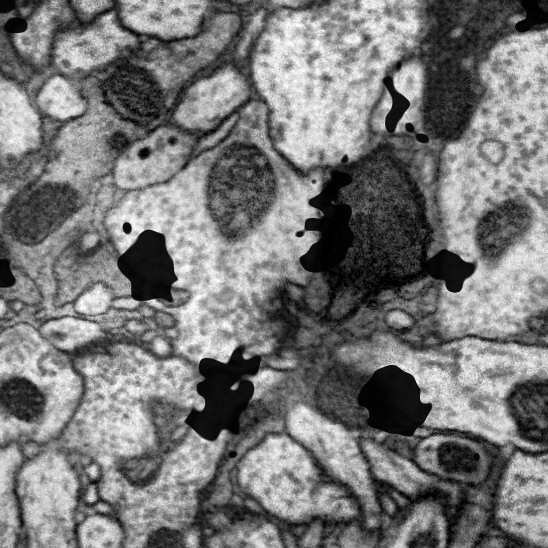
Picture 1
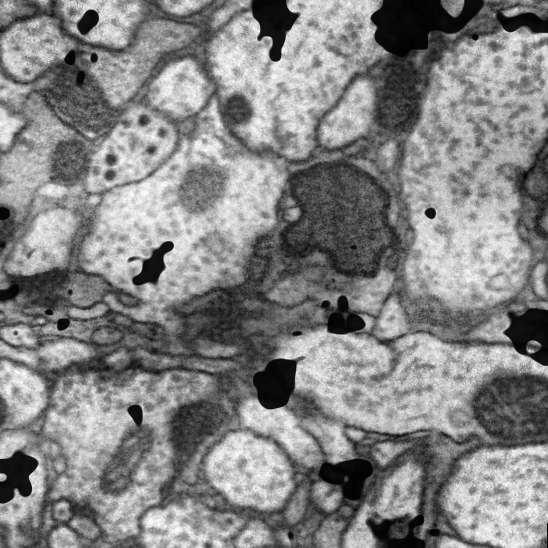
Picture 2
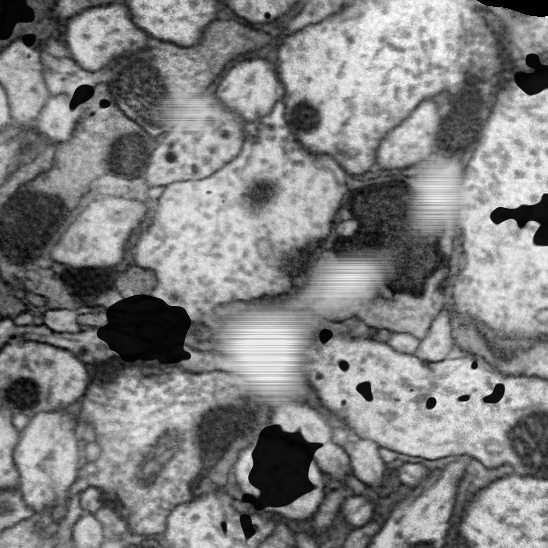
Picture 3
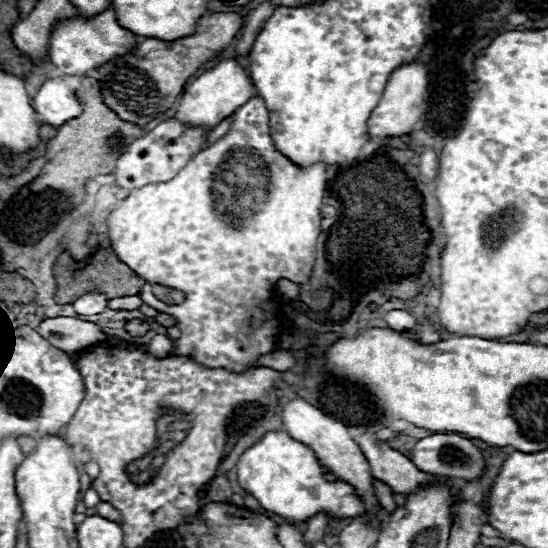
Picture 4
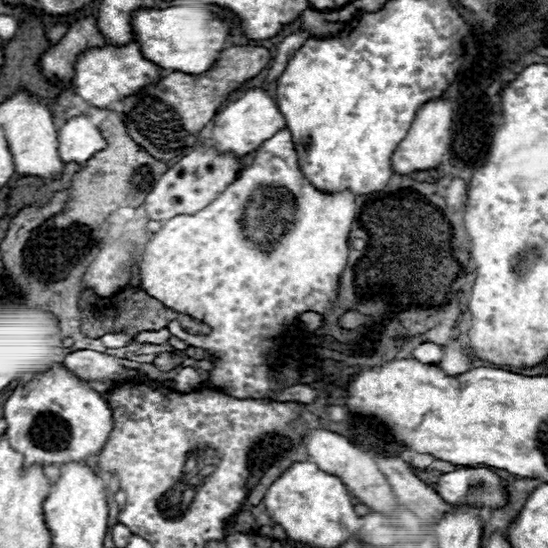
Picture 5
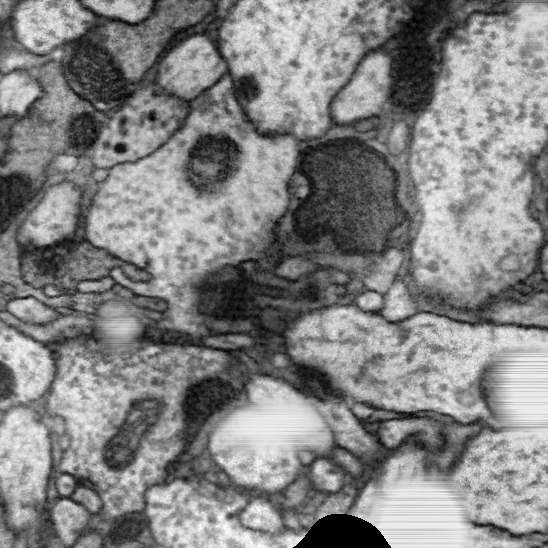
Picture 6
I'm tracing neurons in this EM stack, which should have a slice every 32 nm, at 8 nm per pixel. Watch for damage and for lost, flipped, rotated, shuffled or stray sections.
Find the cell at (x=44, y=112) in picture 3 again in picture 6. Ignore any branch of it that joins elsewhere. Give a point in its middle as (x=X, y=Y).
(x=16, y=91)

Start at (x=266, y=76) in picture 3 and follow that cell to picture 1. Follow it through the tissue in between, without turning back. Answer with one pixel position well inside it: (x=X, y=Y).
(x=214, y=97)

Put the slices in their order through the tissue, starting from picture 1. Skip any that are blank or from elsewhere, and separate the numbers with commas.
1, 4, 5, 6, 2, 3

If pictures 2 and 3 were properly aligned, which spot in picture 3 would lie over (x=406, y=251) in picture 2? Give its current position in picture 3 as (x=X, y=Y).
(x=457, y=276)

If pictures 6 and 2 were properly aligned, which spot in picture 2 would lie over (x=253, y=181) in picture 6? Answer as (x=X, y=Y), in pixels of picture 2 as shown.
(x=243, y=205)

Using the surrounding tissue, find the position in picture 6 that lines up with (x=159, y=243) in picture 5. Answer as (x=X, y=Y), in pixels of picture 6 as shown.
(x=101, y=192)

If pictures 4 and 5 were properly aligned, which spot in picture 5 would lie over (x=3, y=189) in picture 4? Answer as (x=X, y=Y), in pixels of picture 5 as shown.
(x=31, y=222)

